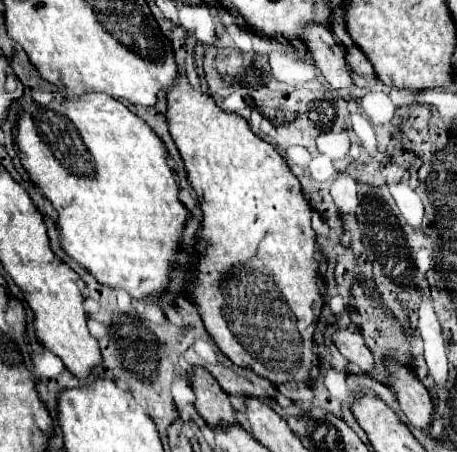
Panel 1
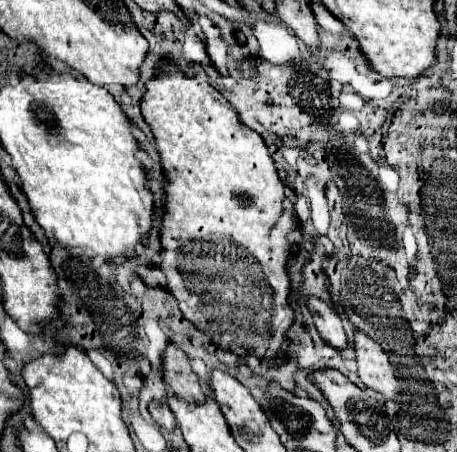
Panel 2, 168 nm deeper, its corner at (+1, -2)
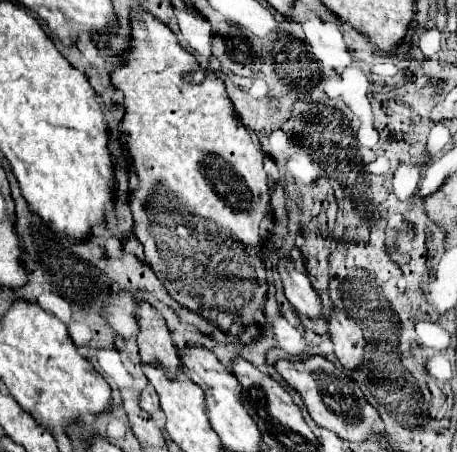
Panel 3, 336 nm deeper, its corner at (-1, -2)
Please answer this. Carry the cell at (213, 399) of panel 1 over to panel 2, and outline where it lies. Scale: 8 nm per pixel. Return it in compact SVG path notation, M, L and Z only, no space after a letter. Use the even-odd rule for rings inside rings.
M172 343L162 353L162 379L166 383L166 389L176 397L190 403L204 401L204 391L198 383L196 373L192 371L186 355Z

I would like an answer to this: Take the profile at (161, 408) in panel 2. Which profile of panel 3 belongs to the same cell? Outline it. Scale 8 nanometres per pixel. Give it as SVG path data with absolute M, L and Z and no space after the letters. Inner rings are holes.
M148 385L148 387L142 391L140 407L142 407L144 411L148 411L150 415L156 415L156 413L162 411L162 409L160 409L160 403L158 403L158 395L156 395L156 391L154 391L152 385Z

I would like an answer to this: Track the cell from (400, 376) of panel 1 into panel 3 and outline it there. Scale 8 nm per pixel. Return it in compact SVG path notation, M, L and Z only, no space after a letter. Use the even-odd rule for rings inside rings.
M342 311L330 313L330 335L334 343L334 355L348 371L358 371L364 367L364 353L368 347L368 341L364 339L364 333L360 325L350 319Z

